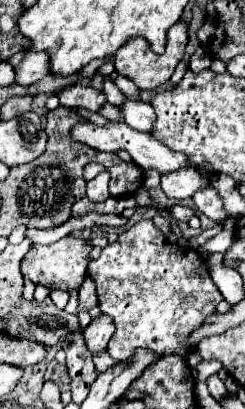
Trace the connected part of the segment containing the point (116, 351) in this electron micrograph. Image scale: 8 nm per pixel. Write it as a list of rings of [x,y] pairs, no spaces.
[[[151,219],[135,223],[129,231],[121,233],[113,245],[105,247],[99,259],[93,259],[89,263],[87,277],[91,277],[97,287],[99,307],[103,313],[113,317],[117,327],[107,345],[107,353],[113,357],[113,361],[127,361],[137,347],[147,347],[159,355],[181,355],[181,357],[189,355],[185,343],[187,335],[193,329],[197,329],[207,315],[215,313],[215,307],[223,301],[221,291],[209,277],[195,275],[199,273],[199,269],[203,269],[203,265],[207,263],[205,259],[201,259],[197,251],[181,249],[178,245],[168,243]]]

